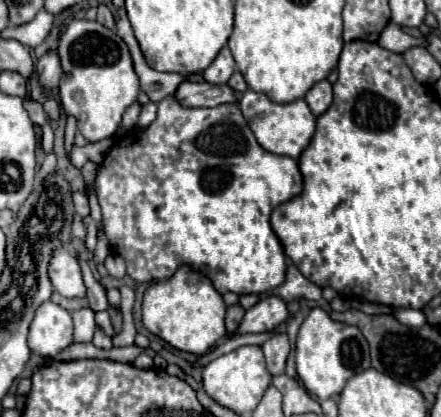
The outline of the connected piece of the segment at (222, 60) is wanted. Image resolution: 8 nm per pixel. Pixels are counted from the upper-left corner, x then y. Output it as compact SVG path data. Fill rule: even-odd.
M224 46L218 56L214 58L214 62L204 70L204 80L210 82L210 84L226 84L228 78L232 76L232 72L236 70L236 64L234 64L234 58L230 54L230 48Z

